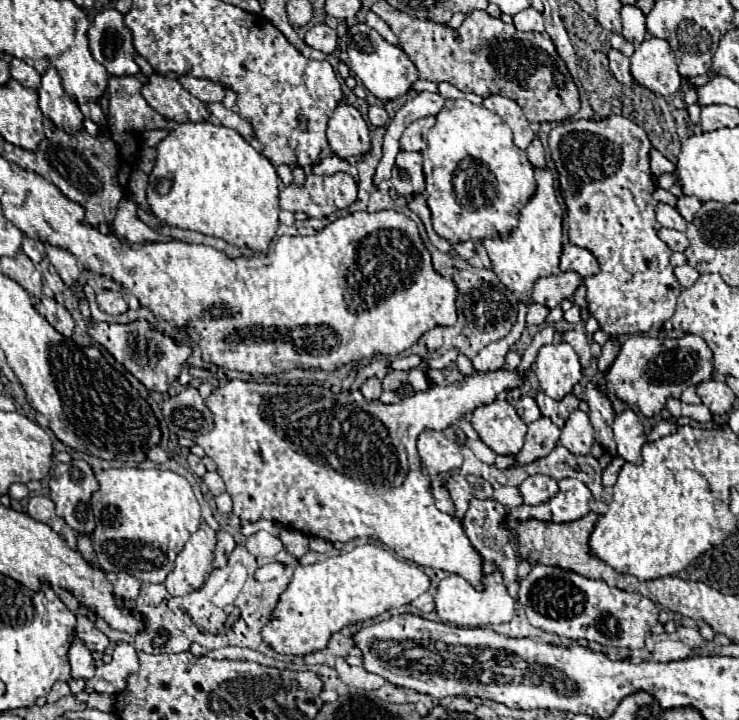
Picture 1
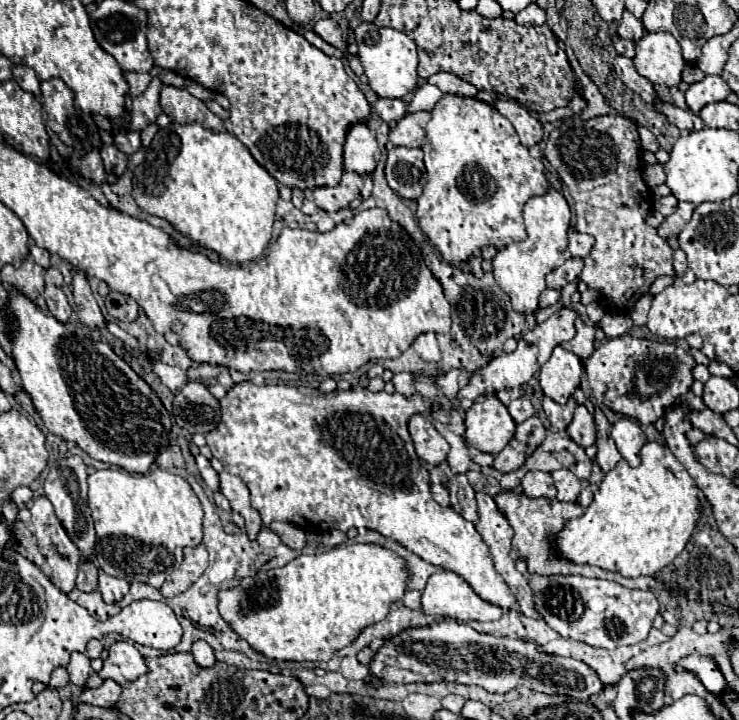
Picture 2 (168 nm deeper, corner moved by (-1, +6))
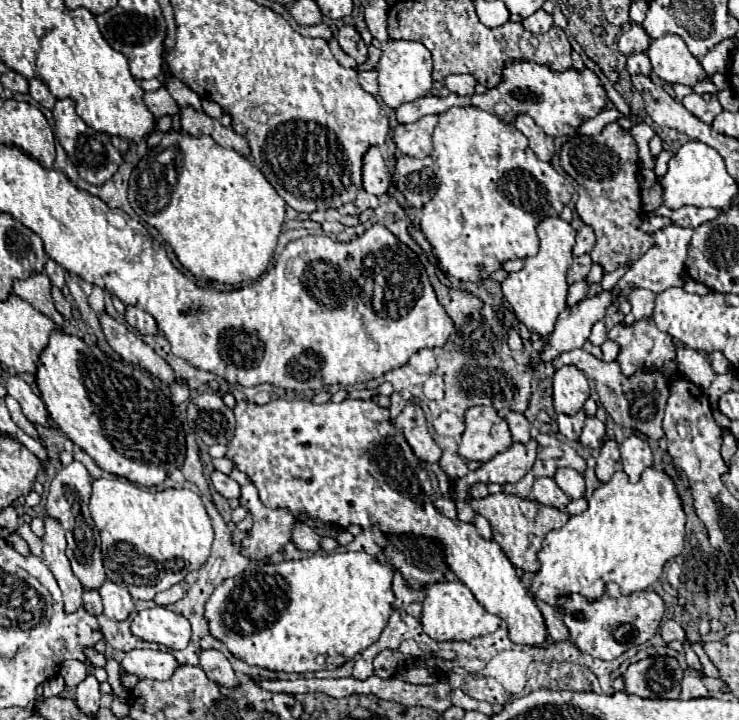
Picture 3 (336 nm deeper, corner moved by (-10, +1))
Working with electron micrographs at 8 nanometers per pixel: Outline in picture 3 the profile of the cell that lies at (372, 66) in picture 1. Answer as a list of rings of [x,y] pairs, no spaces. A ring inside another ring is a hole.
[[[374,40],[372,42],[380,52],[380,60],[376,64],[378,70],[378,94],[390,108],[398,108],[402,102],[412,102],[416,98],[422,98],[430,94],[432,90],[432,56],[428,48],[422,42],[412,40]]]

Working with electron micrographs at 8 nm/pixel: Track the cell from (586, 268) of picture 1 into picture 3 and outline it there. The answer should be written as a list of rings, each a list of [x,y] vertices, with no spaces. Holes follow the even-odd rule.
[[[584,226],[582,230],[578,230],[576,234],[576,244],[574,244],[574,256],[582,256],[582,254],[590,254],[592,246],[596,244],[596,236],[594,230],[590,226]]]

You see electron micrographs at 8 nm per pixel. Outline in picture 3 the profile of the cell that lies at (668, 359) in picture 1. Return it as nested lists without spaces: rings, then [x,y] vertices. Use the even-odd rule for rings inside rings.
[[[584,348],[578,350],[570,350],[560,354],[558,358],[552,360],[554,368],[560,368],[560,364],[574,364],[578,366],[588,378],[592,378],[596,382],[596,390],[600,396],[600,404],[606,408],[606,412],[614,418],[616,424],[632,428],[636,432],[646,434],[648,438],[660,440],[664,436],[662,430],[662,418],[664,418],[664,408],[666,408],[666,400],[670,394],[670,384],[672,384],[672,376],[678,374],[678,364],[676,360],[666,362],[660,368],[648,368],[648,370],[636,370],[636,374],[632,376],[624,376],[620,370],[618,360],[614,362],[604,362],[596,356],[592,356],[590,352],[586,352]]]

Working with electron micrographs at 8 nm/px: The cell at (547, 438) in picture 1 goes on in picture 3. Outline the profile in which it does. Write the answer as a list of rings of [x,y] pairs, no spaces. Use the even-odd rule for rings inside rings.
[[[534,438],[526,444],[516,442],[506,452],[496,454],[490,462],[482,464],[482,468],[470,471],[466,476],[459,478],[453,488],[457,519],[462,522],[474,522],[474,511],[467,503],[471,497],[468,490],[473,484],[518,482],[534,466],[536,452],[538,452],[538,442]]]

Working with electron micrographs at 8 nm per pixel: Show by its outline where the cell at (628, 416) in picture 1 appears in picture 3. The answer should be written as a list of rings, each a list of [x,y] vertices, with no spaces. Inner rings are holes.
[[[632,434],[620,444],[620,454],[622,454],[622,464],[624,472],[628,474],[630,482],[638,482],[640,474],[652,466],[652,450],[646,442],[644,436]]]

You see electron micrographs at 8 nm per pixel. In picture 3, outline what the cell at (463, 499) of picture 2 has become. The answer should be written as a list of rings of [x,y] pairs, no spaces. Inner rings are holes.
[[[476,514],[476,520],[474,520],[474,526],[476,526],[476,530],[480,532],[480,536],[482,538],[486,538],[486,540],[490,540],[492,538],[492,530],[490,530],[490,522],[482,516],[482,514]]]

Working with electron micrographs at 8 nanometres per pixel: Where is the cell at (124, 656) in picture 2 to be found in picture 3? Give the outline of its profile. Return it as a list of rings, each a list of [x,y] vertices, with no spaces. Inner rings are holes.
[[[130,650],[122,660],[124,672],[140,680],[168,680],[176,666],[176,658],[164,650]]]

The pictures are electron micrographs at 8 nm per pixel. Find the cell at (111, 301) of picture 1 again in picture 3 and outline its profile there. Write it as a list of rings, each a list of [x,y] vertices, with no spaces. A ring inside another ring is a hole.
[[[126,306],[124,318],[126,318],[126,322],[128,322],[134,330],[138,330],[140,334],[156,334],[156,332],[158,332],[154,318],[152,318],[148,312],[144,312],[142,308]]]

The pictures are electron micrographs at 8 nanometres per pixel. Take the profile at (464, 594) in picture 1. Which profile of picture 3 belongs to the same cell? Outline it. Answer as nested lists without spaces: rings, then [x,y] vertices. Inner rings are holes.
[[[436,582],[426,588],[426,600],[422,602],[422,628],[434,640],[472,640],[478,636],[486,636],[496,632],[502,620],[494,614],[488,614],[484,606],[480,606],[474,594],[460,582]]]

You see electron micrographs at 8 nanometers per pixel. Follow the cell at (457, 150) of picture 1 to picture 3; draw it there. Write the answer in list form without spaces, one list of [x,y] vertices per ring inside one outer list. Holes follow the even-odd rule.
[[[456,106],[452,110],[446,110],[444,114],[440,114],[440,122],[438,126],[434,128],[434,152],[432,152],[432,158],[436,162],[436,178],[438,178],[438,190],[436,194],[432,196],[432,200],[422,208],[422,216],[420,216],[420,230],[424,232],[424,236],[428,238],[428,242],[432,244],[432,250],[438,258],[438,266],[450,276],[450,278],[456,278],[456,280],[462,280],[462,282],[480,282],[484,278],[488,278],[494,270],[500,268],[500,264],[504,260],[514,260],[514,258],[528,258],[532,254],[538,252],[538,236],[536,236],[536,224],[540,220],[544,220],[546,216],[558,216],[564,208],[564,204],[570,202],[570,196],[574,192],[570,180],[562,174],[558,174],[550,162],[542,162],[538,160],[538,156],[530,150],[528,146],[528,140],[524,138],[524,134],[516,128],[512,128],[510,124],[506,122],[500,122],[500,118],[496,118],[496,114],[490,114],[490,112],[484,112],[484,110],[476,110],[474,106]]]

